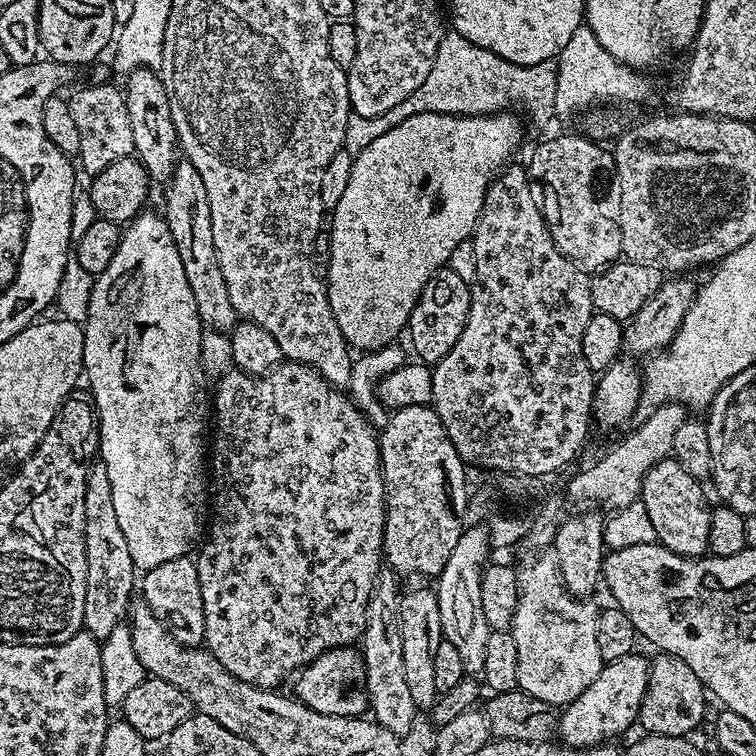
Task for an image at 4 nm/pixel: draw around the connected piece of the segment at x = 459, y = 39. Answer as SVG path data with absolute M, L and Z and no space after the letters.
M455 30L447 31L439 43L434 66L426 82L395 108L378 117L370 118L349 113L343 149L355 156L371 142L382 137L407 118L422 113L442 113L454 116L495 115L511 109L512 104L522 106L538 122L553 119L557 96L557 59L540 62L532 67L518 66L499 58L490 50L482 50Z

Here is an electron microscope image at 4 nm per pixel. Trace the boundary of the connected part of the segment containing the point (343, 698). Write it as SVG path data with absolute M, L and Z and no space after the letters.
M345 646L323 652L317 660L311 660L300 669L295 680L295 699L302 701L310 710L318 710L318 714L363 717L369 711L367 666L359 647Z

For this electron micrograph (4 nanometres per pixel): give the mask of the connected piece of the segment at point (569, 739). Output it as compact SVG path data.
M638 652L609 661L578 699L563 709L558 729L559 739L574 748L592 748L596 744L620 738L616 736L637 723L642 698L649 684L650 668L649 659Z

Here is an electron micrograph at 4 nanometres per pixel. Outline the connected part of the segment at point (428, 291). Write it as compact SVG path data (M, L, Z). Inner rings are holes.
M447 266L434 273L426 282L408 319L406 336L412 339L412 348L416 351L415 359L428 366L434 366L439 360L446 358L446 354L454 350L454 342L458 342L466 326L471 305L471 287L466 282L462 282L458 274L454 274Z

